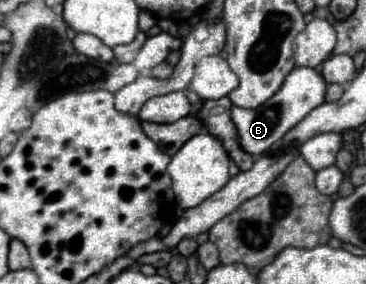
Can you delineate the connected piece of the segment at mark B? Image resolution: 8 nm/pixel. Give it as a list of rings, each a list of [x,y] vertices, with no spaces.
[[[297,66],[293,68],[283,86],[275,92],[273,98],[269,98],[265,104],[261,104],[255,110],[245,110],[245,108],[231,108],[231,120],[237,128],[237,142],[241,146],[241,150],[245,150],[247,154],[251,154],[253,158],[263,156],[265,152],[269,152],[275,144],[279,144],[283,140],[283,136],[297,126],[313,108],[321,106],[325,102],[325,90],[327,84],[323,82],[323,76],[313,70],[313,68],[303,68]]]

